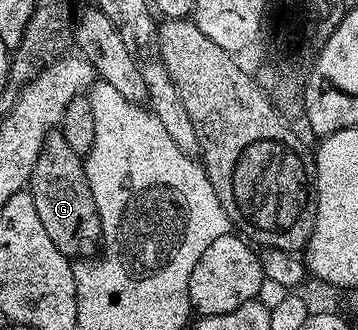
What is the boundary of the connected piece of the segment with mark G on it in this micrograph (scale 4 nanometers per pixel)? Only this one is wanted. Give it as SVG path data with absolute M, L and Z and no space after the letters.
M54 131L46 137L39 151L39 159L35 159L35 167L29 176L27 191L35 199L35 211L39 211L39 220L47 236L55 247L59 247L64 257L89 259L98 252L101 219L85 174L85 162L82 154L72 150L60 132Z

